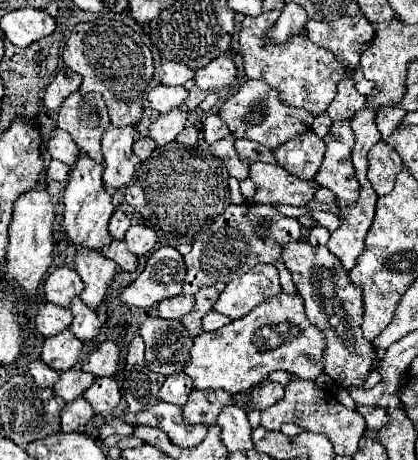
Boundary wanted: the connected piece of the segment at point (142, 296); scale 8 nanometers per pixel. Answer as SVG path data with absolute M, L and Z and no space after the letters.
M159 248L147 260L139 278L121 292L121 300L137 308L155 308L161 300L179 296L185 280L183 256L171 248Z

